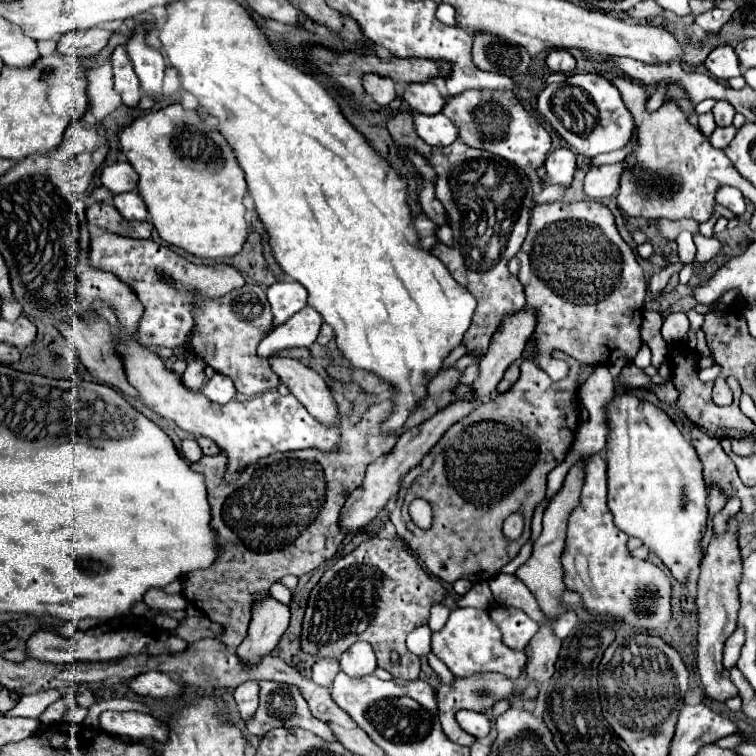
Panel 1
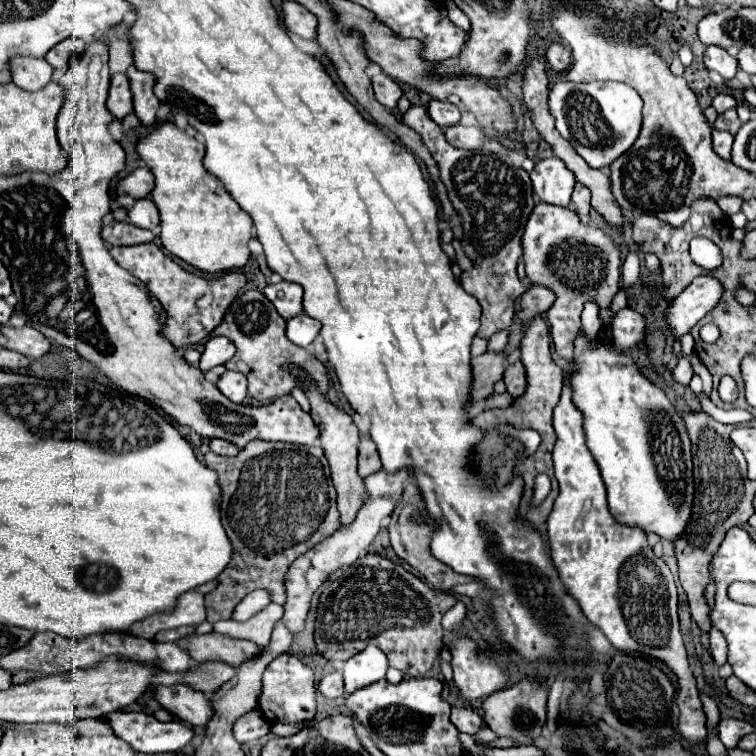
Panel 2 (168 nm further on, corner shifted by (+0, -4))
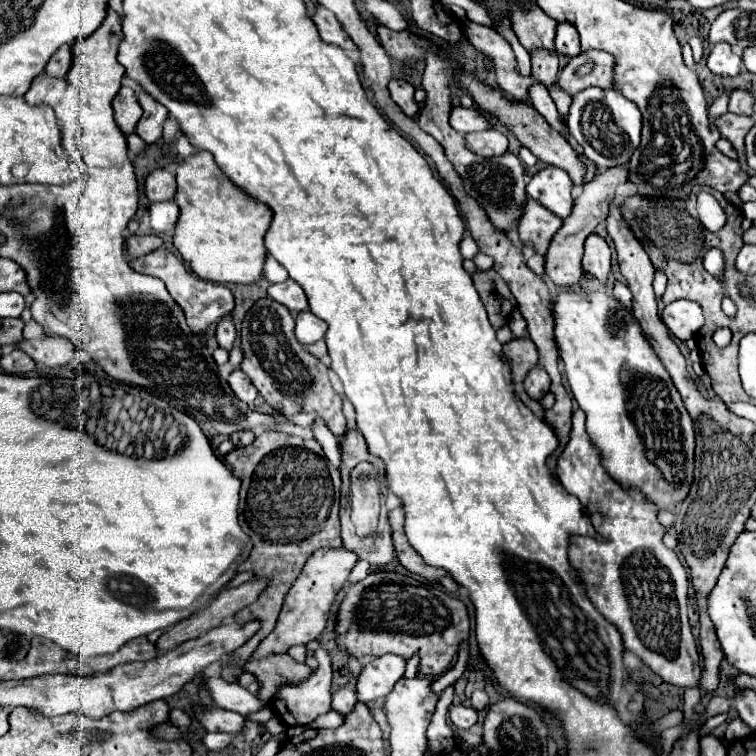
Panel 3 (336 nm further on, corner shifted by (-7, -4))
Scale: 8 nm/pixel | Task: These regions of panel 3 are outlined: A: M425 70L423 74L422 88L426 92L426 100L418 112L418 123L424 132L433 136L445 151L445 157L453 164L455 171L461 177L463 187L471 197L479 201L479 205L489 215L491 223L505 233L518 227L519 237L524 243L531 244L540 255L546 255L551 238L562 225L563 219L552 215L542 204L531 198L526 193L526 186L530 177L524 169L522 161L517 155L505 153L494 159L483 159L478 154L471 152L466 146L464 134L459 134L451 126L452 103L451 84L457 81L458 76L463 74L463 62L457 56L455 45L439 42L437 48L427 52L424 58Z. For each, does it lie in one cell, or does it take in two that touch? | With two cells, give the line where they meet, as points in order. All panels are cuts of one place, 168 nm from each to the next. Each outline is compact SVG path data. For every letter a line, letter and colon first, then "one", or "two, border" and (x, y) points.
A: two, border (528, 196), (522, 205), (521, 213), (517, 219), (518, 226)

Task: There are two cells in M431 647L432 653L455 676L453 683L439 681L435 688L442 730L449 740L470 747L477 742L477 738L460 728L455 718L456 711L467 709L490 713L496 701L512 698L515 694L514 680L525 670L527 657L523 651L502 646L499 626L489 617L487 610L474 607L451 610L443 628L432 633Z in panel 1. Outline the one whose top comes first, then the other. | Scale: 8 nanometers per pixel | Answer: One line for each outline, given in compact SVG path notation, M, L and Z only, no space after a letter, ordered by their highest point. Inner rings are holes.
M457 607L451 610L448 621L439 632L431 636L432 653L448 666L455 678L461 679L473 674L495 672L517 680L525 670L527 657L523 651L502 646L501 629L487 610L474 607Z
M495 672L473 674L473 676L467 676L461 679L455 678L451 684L439 681L439 685L437 685L435 690L439 708L439 720L446 737L466 747L475 744L477 738L475 736L470 736L471 734L467 734L467 732L460 728L455 718L456 711L467 709L475 712L490 713L496 701L509 699L514 696L514 684L514 681L509 680L509 677Z

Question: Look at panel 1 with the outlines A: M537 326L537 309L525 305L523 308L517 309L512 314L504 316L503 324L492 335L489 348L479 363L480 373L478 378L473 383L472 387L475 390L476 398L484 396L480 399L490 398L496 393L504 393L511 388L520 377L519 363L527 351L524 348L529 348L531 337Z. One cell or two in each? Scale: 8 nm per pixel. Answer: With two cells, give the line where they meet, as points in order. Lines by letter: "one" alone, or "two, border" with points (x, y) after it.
A: two, border (518, 363), (513, 362), (505, 370), (495, 385), (494, 390), (496, 392)

